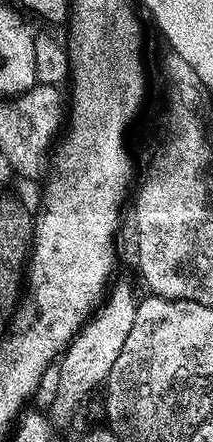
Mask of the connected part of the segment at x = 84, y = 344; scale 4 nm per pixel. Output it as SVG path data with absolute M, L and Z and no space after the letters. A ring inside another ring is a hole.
M119 282L112 290L110 287L106 291L101 305L84 322L83 327L79 329L79 333L72 338L71 343L62 351L57 362L57 370L59 366L59 395L55 398L61 413L69 413L86 394L93 393L98 386L100 389L106 383L109 372L113 372L113 363L117 361L117 356L121 356L121 347L124 346L126 338L129 337L129 331L133 329L133 320L137 316L138 307L139 302L137 297L135 298L135 290L129 283Z

